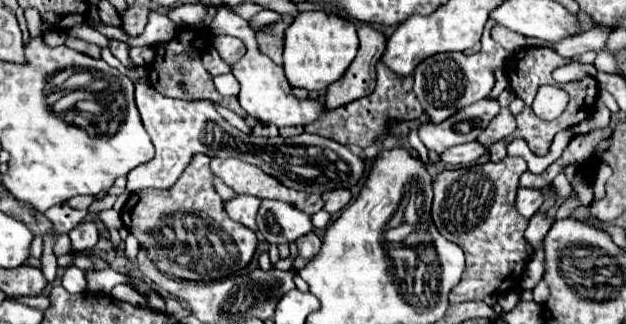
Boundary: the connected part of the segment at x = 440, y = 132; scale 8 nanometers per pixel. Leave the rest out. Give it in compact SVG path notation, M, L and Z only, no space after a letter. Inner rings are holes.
M482 99L478 103L462 107L462 111L456 111L450 119L438 125L422 125L418 129L418 137L428 151L442 153L446 147L476 141L476 137L498 115L498 111L498 101Z

